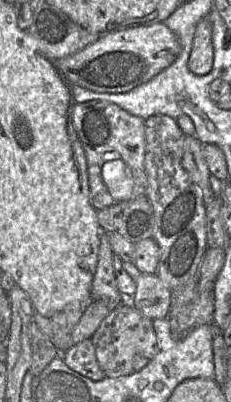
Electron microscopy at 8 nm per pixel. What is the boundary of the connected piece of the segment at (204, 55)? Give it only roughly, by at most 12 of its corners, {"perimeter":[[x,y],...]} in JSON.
{"perimeter":[[212,23],[195,27],[188,68],[208,74],[213,66]]}

